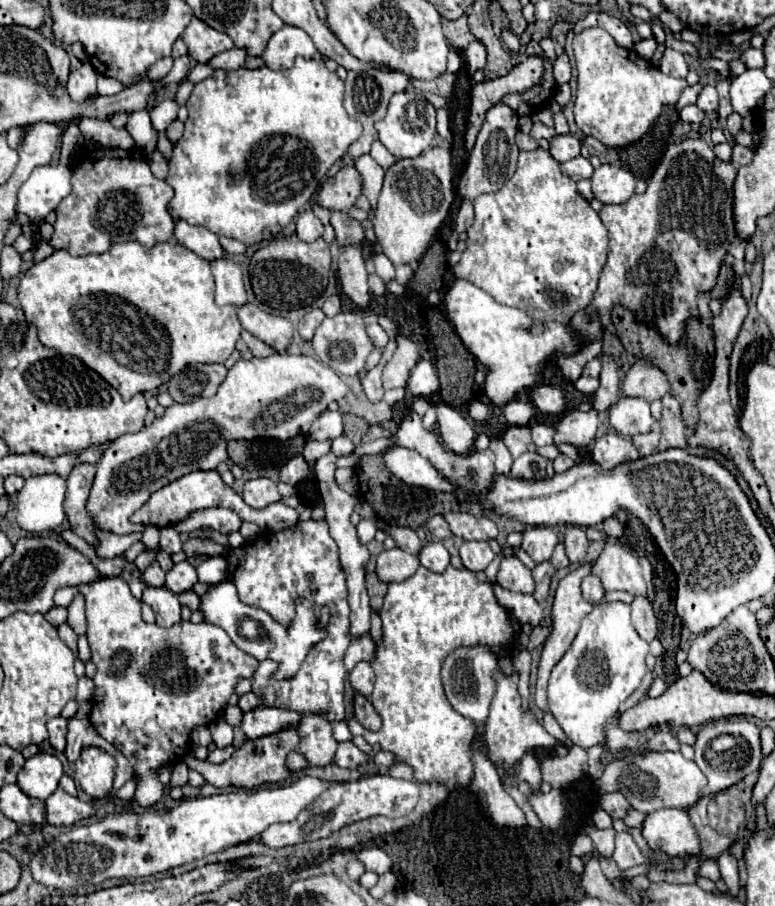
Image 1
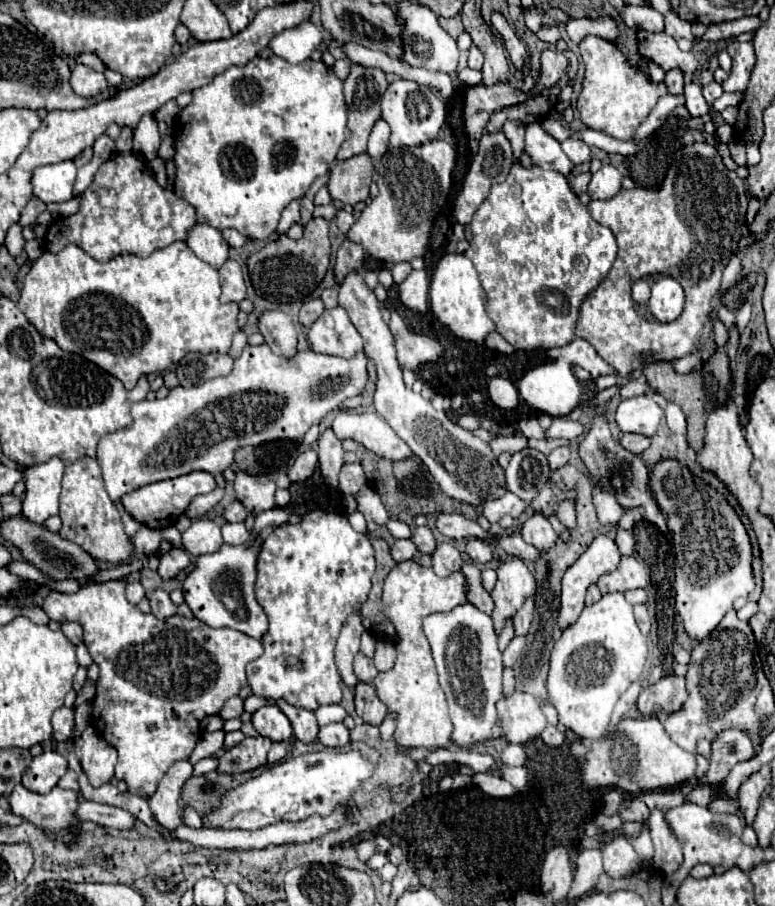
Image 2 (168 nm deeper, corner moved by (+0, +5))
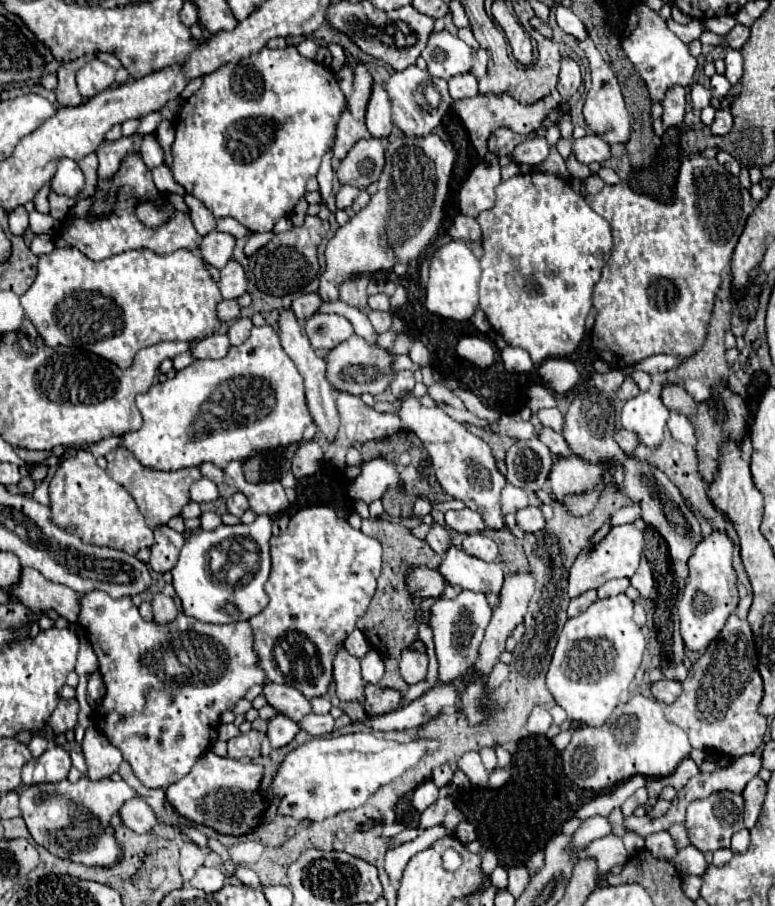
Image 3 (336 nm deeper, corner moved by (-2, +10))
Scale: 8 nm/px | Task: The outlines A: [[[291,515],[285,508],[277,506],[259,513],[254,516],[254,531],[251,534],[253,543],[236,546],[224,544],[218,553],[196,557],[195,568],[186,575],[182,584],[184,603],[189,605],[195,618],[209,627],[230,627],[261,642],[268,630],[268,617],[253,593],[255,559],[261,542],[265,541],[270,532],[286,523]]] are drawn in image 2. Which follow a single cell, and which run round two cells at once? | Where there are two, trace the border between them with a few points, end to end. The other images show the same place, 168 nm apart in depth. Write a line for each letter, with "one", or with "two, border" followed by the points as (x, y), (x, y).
A: one

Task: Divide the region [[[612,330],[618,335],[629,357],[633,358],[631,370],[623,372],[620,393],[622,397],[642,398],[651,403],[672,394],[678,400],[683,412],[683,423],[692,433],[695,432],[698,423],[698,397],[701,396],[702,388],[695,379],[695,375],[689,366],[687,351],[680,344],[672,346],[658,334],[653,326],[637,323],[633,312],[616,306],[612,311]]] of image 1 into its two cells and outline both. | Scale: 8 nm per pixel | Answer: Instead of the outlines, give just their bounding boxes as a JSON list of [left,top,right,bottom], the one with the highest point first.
[[611,306,702,433],[620,360,670,403]]

